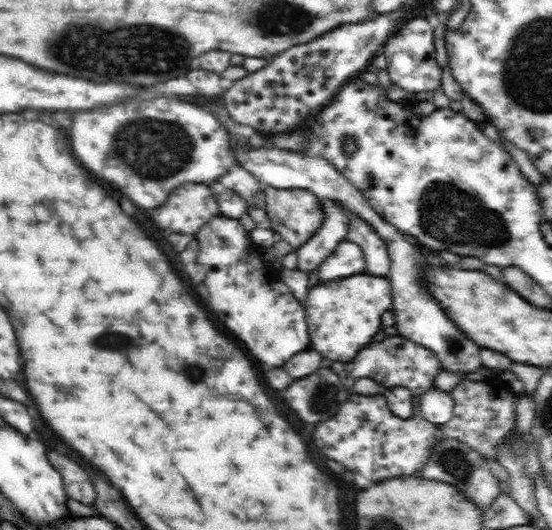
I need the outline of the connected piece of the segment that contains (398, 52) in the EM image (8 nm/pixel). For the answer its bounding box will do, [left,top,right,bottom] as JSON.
[383,18,442,93]

